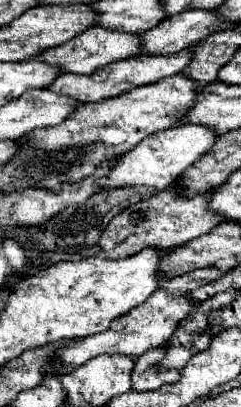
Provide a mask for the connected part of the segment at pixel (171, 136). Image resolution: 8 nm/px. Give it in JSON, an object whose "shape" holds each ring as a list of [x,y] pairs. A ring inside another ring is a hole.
{"shape":[[[179,125],[167,131],[159,131],[143,139],[135,149],[127,151],[121,161],[113,167],[111,175],[107,179],[101,179],[99,185],[103,189],[111,187],[125,187],[125,185],[151,185],[157,191],[163,187],[171,185],[177,175],[181,175],[187,167],[191,167],[195,161],[199,161],[205,153],[211,151],[211,147],[217,143],[219,133],[213,127],[203,127],[203,125]]]}

